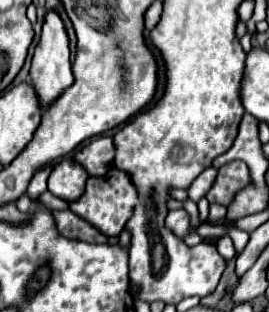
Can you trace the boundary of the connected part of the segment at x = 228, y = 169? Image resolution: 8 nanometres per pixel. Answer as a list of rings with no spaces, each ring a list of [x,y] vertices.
[[[236,160],[236,162],[224,164],[218,170],[218,176],[216,176],[212,188],[206,194],[208,202],[218,202],[218,204],[228,206],[228,202],[232,202],[238,188],[248,184],[248,178],[250,178],[248,176],[248,166],[244,162]]]

